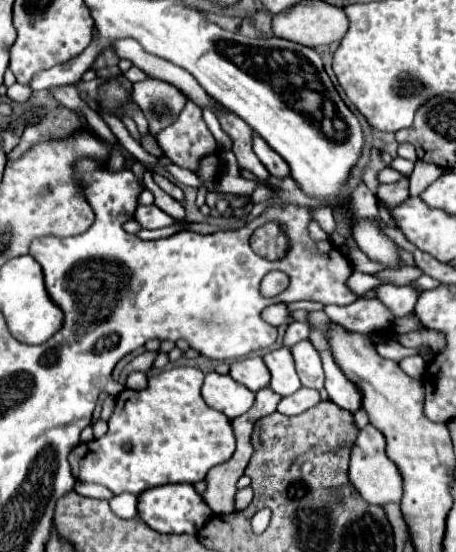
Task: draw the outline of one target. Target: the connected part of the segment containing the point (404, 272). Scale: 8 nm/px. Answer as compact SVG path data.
M402 266L397 270L383 270L373 276L380 278L380 280L384 280L386 283L404 286L407 285L408 282L416 280L416 278L418 278L418 276L422 276L422 274L424 274L424 272L422 272L419 267Z

